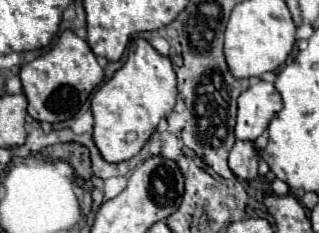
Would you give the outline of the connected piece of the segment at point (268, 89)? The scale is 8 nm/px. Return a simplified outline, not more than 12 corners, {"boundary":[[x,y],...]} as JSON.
{"boundary":[[259,80],[239,96],[235,134],[257,140],[283,100]]}

